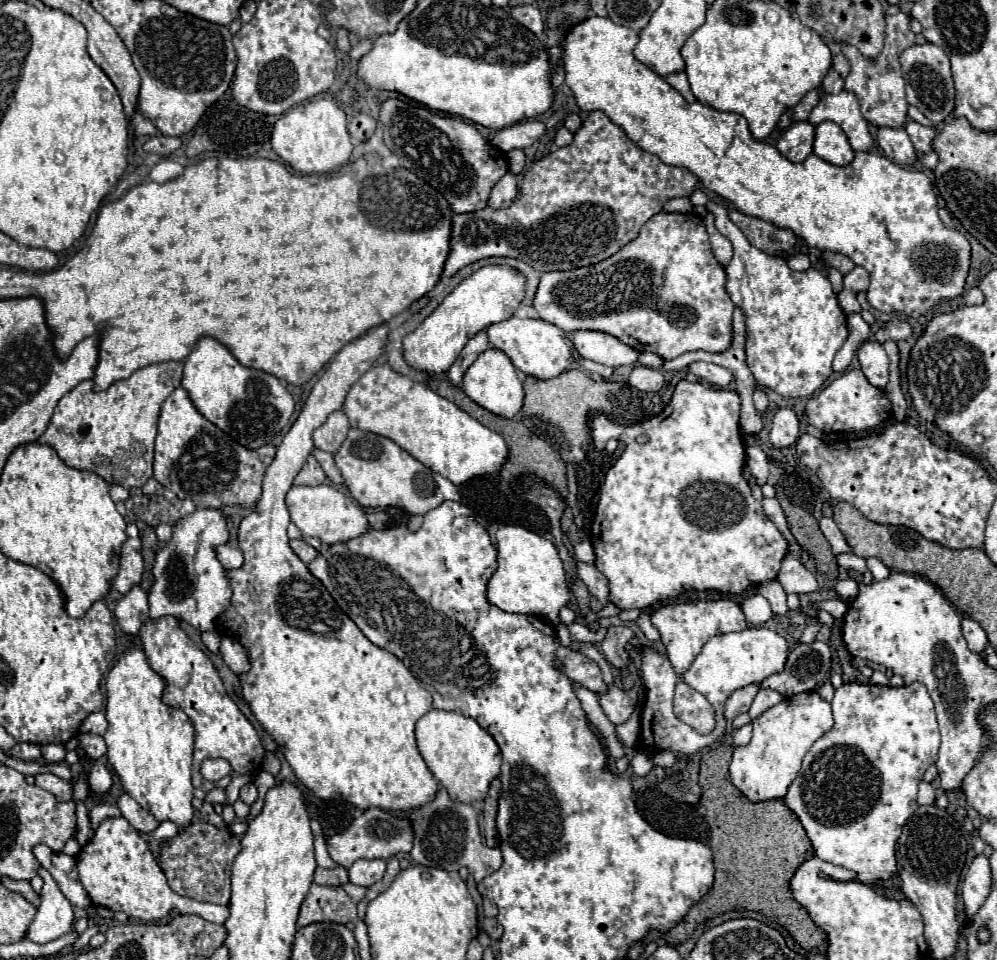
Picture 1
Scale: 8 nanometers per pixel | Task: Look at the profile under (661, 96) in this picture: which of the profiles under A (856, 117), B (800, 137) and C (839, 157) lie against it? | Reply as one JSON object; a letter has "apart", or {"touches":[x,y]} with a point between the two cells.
{"A":{"touches":[863,151]},"B":{"touches":[789,159]},"C":{"touches":[831,162]}}

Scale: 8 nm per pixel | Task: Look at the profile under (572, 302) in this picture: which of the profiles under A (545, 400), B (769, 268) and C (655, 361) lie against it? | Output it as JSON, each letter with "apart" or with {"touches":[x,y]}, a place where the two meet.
{"A":"apart","B":{"touches":[726,290]},"C":{"touches":[653,352]}}

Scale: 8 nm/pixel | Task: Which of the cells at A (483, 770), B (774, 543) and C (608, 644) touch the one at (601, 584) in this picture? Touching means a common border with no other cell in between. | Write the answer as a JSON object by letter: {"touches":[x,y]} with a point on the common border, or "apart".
{"A":"apart","B":{"touches":[606,579]},"C":"apart"}

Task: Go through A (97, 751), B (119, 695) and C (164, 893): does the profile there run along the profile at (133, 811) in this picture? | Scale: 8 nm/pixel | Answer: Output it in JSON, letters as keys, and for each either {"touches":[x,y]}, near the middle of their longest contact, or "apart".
{"A":"apart","B":{"touches":[143,807]},"C":{"touches":[130,824]}}

